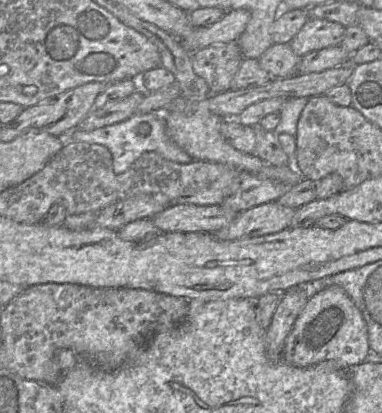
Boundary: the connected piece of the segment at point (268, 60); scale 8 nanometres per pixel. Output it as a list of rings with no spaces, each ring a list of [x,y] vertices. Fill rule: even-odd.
[[[278,43],[271,45],[257,60],[274,79],[282,79],[297,74],[300,58],[289,43]]]

